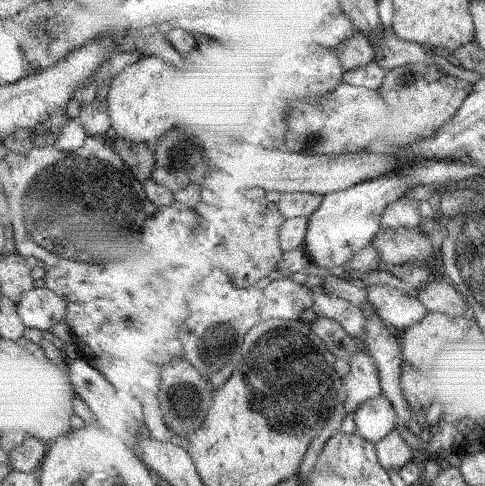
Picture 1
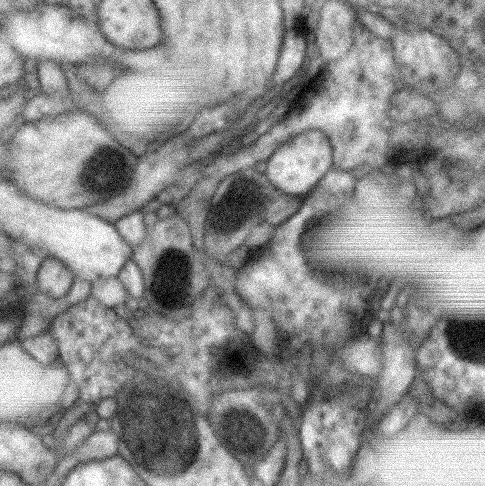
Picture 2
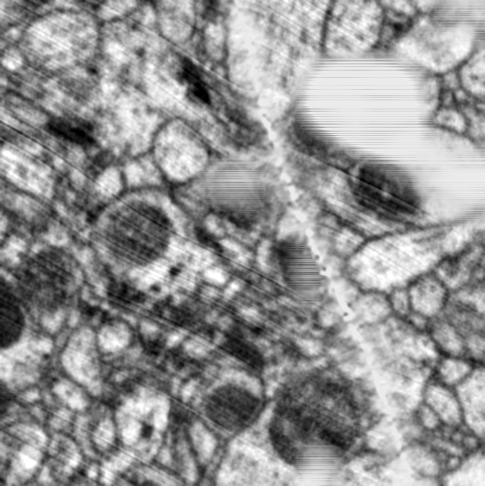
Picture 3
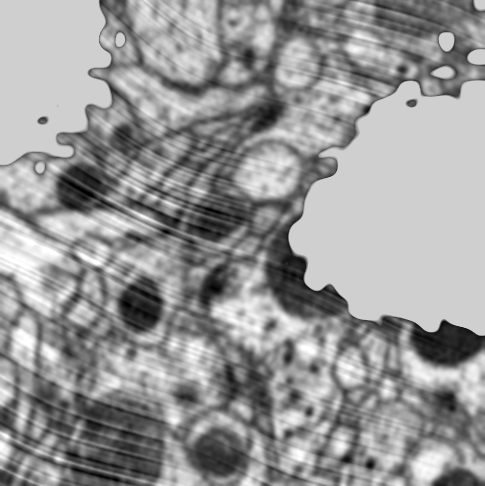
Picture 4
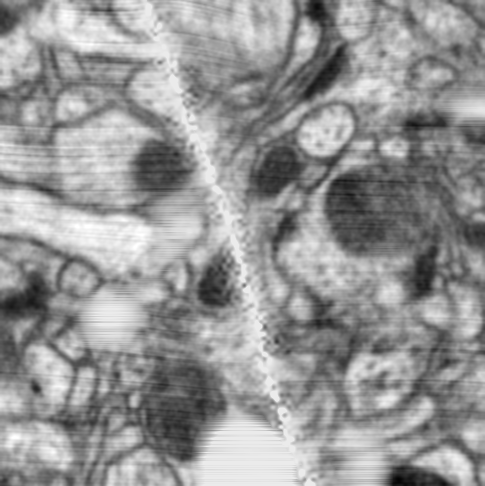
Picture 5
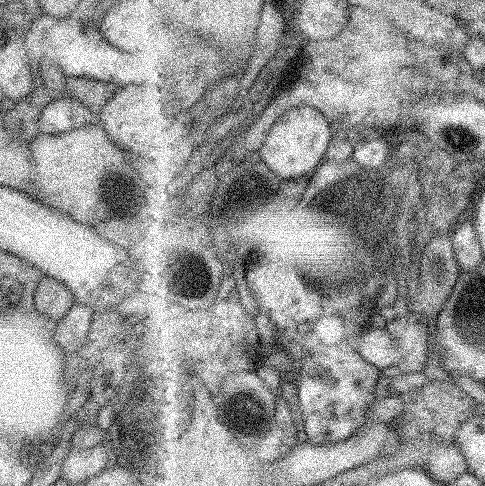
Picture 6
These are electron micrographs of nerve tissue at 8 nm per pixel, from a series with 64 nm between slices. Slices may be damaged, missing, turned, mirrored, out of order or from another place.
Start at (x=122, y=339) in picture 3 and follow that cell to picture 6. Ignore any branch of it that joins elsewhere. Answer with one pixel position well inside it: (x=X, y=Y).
(x=377, y=347)

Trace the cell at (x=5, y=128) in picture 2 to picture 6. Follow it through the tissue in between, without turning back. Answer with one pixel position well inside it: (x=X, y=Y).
(x=23, y=123)

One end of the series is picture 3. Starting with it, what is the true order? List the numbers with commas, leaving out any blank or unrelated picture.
3, 2, 5, 6, 4, 1

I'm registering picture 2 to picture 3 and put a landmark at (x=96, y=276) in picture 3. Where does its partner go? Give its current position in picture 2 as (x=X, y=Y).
(x=377, y=288)

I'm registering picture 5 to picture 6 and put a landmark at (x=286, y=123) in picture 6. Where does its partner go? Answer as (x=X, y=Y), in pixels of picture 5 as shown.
(x=317, y=115)

